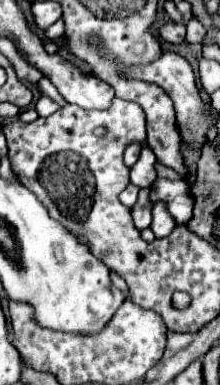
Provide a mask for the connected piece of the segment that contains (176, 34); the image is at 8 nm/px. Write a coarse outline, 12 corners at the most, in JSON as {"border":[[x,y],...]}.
{"border":[[162,24],[158,36],[170,44],[184,42],[184,24]]}

